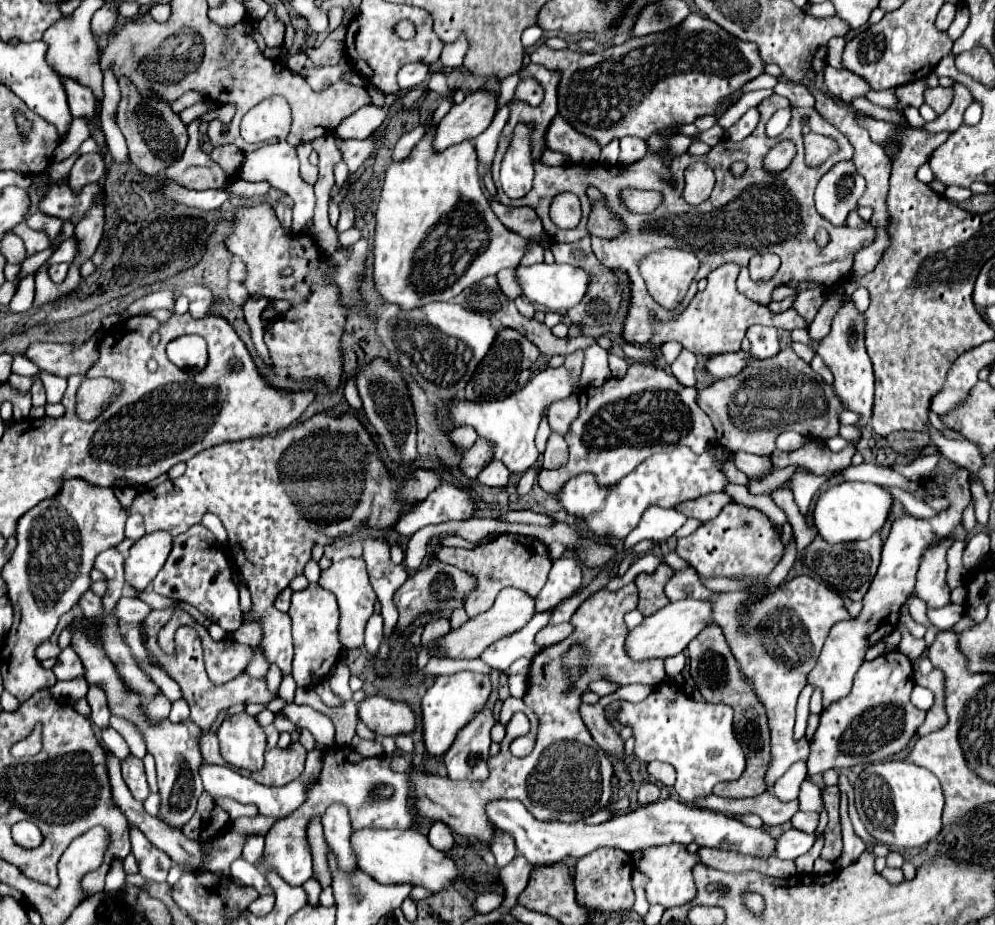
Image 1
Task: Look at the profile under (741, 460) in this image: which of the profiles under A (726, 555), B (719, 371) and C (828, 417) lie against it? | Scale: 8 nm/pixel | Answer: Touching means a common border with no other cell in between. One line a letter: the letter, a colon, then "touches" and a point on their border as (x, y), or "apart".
A: apart
B: apart
C: touches (750, 453)

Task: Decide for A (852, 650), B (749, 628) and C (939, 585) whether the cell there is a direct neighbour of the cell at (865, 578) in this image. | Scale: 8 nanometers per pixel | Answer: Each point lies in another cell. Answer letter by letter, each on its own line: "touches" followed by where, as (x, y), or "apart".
A: touches (876, 571)
B: touches (828, 585)
C: apart

